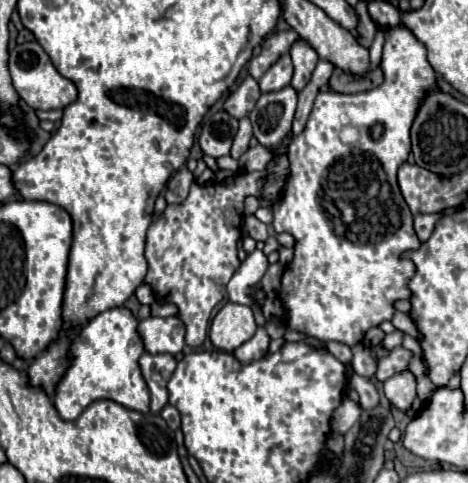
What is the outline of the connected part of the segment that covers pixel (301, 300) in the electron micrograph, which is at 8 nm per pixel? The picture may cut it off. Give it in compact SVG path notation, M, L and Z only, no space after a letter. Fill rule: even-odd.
M404 26L384 30L382 72L384 82L378 88L358 94L318 92L312 114L300 138L292 138L288 148L290 180L288 188L274 212L274 230L294 236L294 258L286 266L280 282L280 302L286 310L286 326L306 332L322 342L342 342L356 346L364 334L392 320L398 300L410 300L410 278L416 272L412 260L402 258L408 250L418 250L420 240L412 226L412 212L398 188L398 168L410 154L410 126L420 102L436 88L436 72L426 58L424 46ZM344 126L354 126L360 132L356 144L342 144L338 132Z

